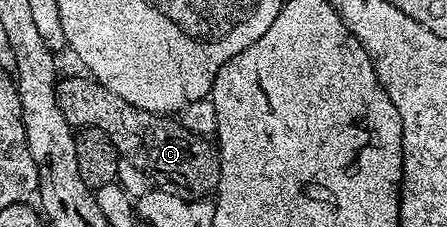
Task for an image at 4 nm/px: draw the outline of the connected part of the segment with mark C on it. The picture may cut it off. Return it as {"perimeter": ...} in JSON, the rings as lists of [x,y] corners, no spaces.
{"perimeter":[[[89,75],[82,77],[63,76],[58,86],[58,106],[64,111],[64,119],[75,130],[98,128],[108,135],[108,139],[115,145],[119,158],[130,165],[135,165],[142,173],[147,173],[154,182],[153,188],[163,189],[172,195],[180,195],[189,201],[201,201],[209,198],[218,187],[218,150],[209,140],[197,137],[186,130],[178,119],[170,115],[149,113],[143,109],[132,107],[132,103],[124,103],[120,95],[112,95],[108,87],[94,80]]]}

